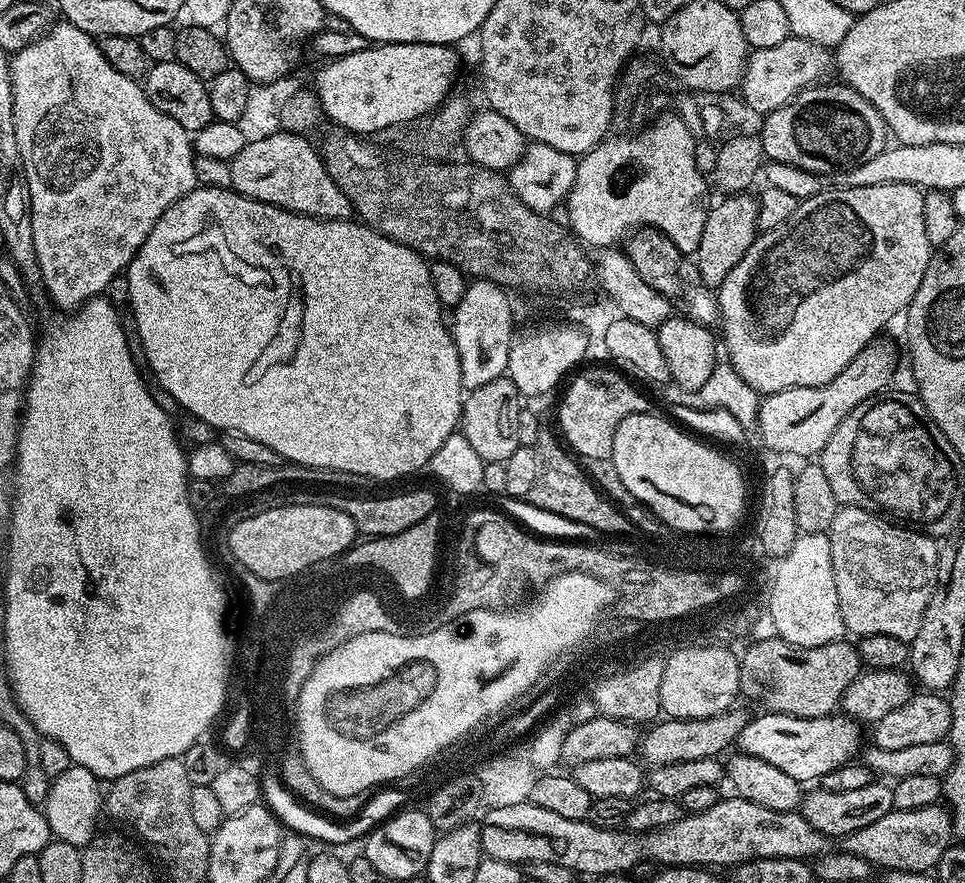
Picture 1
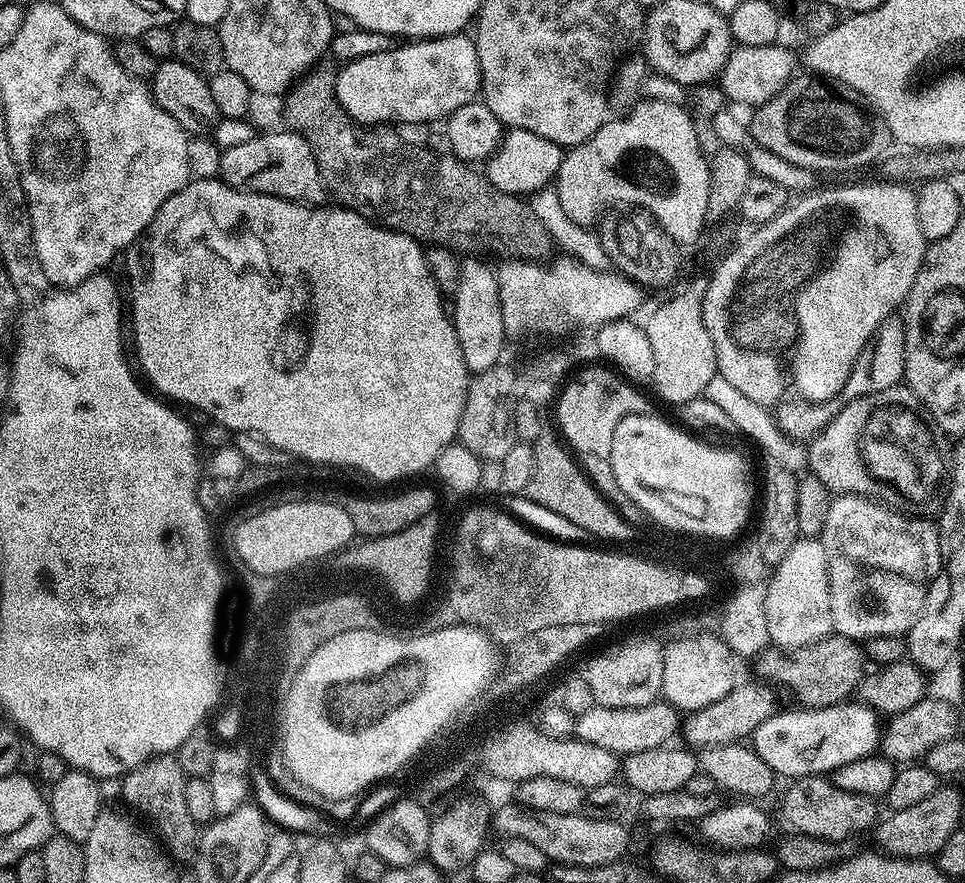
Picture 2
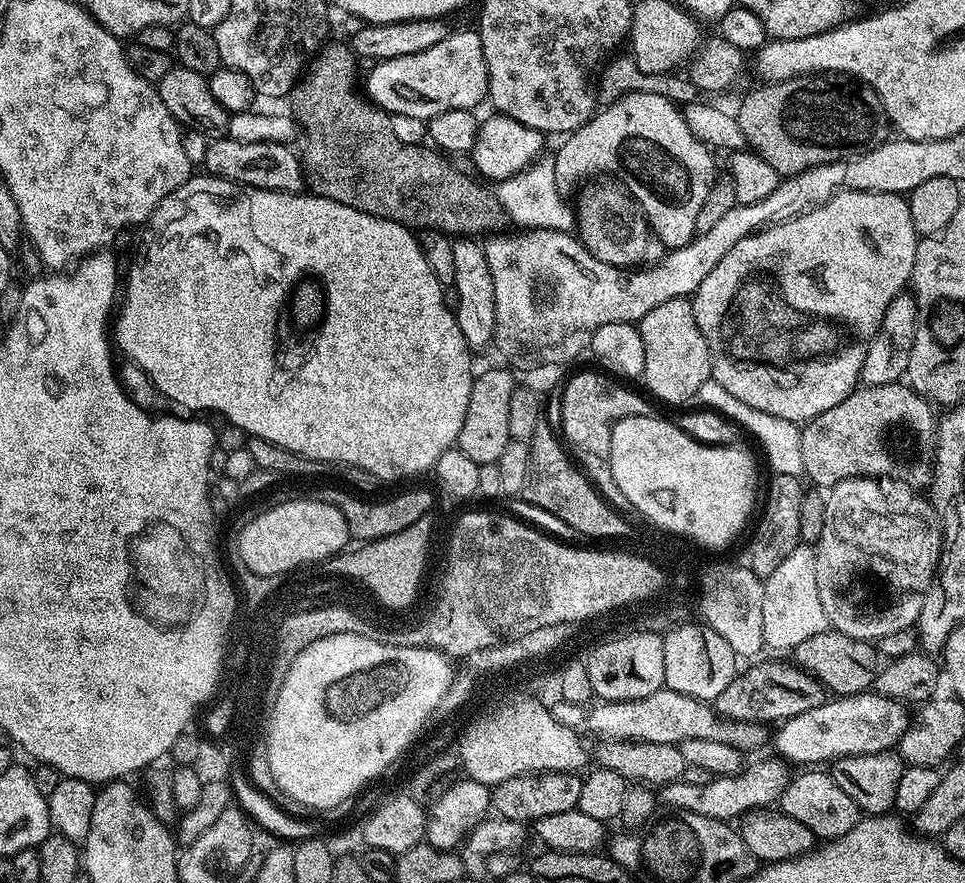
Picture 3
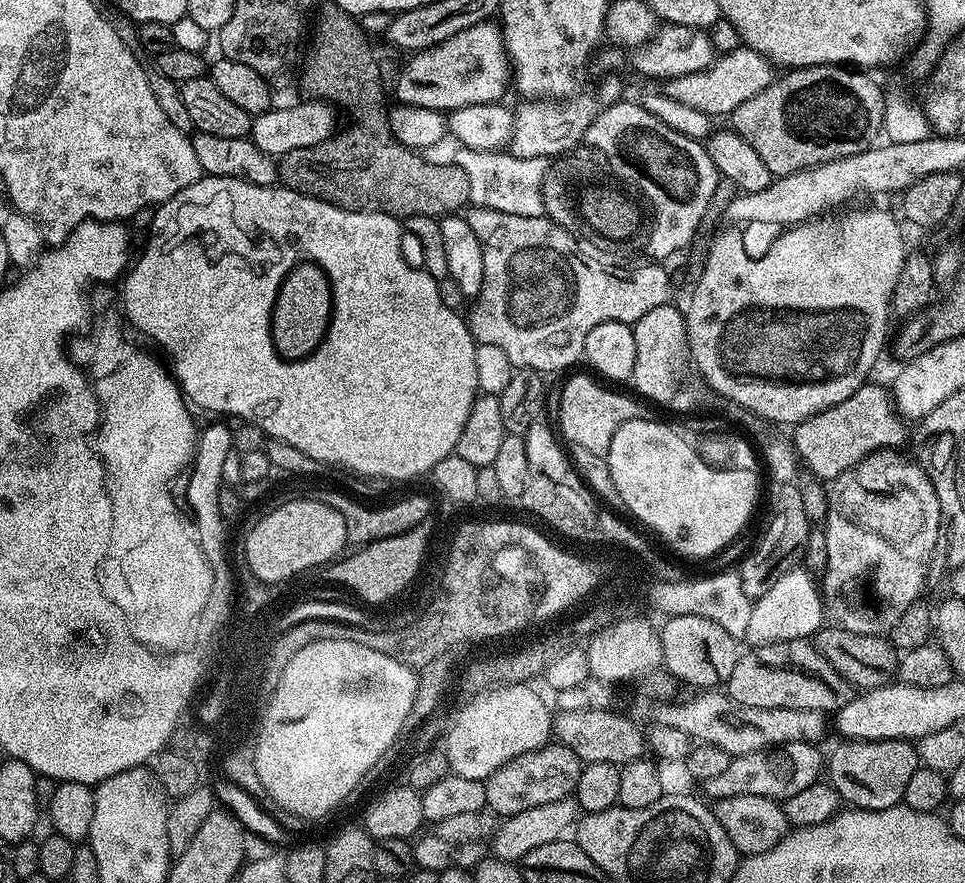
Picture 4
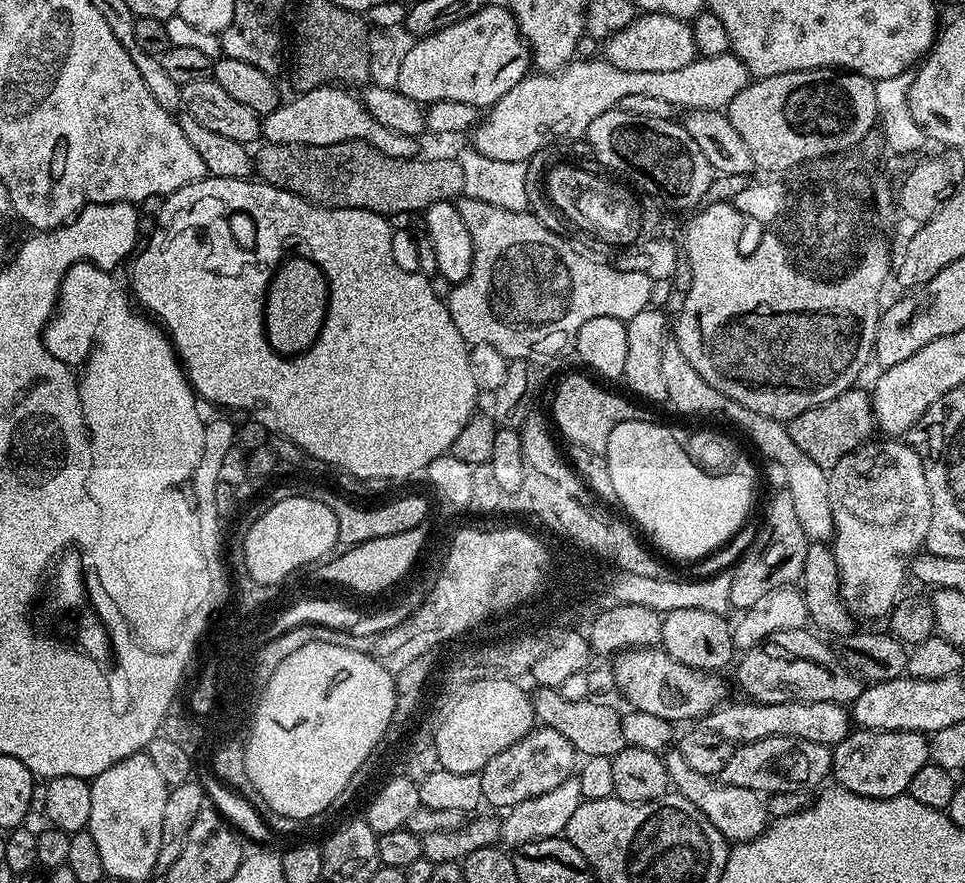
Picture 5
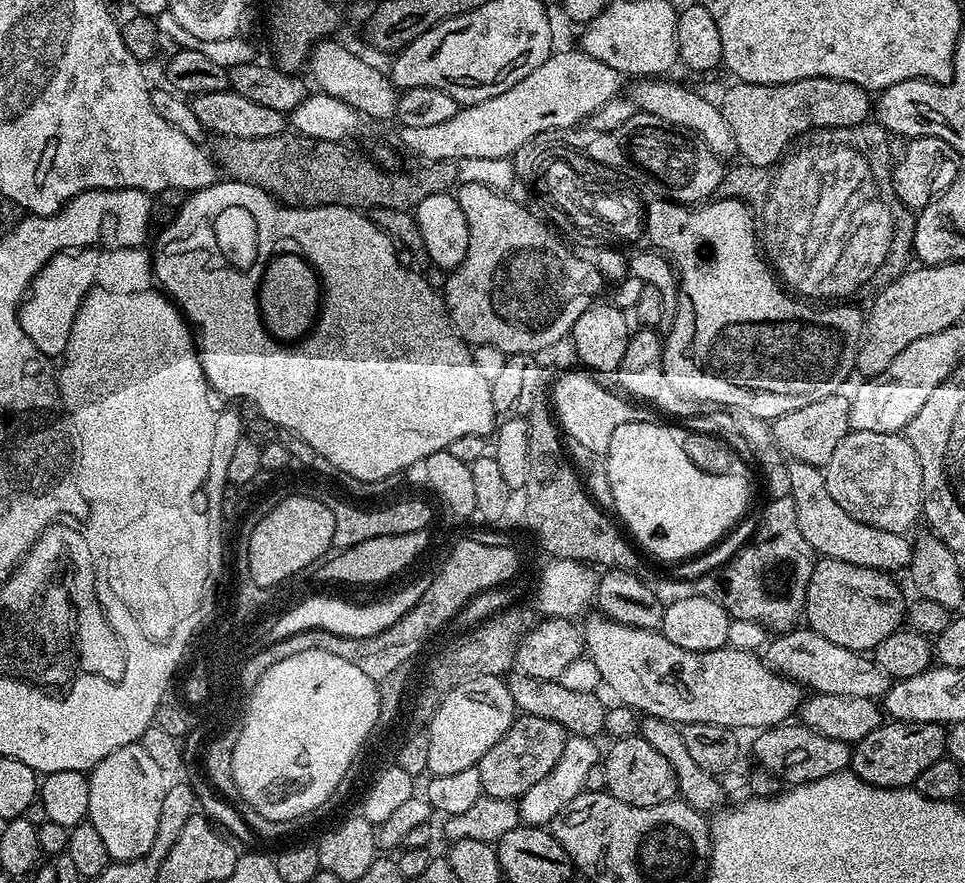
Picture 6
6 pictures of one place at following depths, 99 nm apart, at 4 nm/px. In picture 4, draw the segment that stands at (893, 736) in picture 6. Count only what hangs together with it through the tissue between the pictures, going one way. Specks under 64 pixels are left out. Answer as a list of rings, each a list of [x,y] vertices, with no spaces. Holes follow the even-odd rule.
[[[844,740],[826,756],[826,780],[840,795],[845,805],[866,810],[886,810],[901,803],[906,794],[906,785],[914,775],[914,770],[921,768],[920,753],[911,740]]]

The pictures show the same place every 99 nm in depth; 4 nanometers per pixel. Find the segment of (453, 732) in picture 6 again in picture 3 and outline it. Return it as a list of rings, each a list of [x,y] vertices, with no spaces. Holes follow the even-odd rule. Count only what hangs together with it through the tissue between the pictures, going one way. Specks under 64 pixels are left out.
[[[531,702],[519,708],[500,712],[483,723],[476,724],[467,739],[463,740],[464,760],[470,772],[467,779],[477,780],[489,786],[506,782],[506,778],[526,776],[533,772],[575,772],[581,771],[590,752],[580,741],[581,733],[554,718],[551,707]]]

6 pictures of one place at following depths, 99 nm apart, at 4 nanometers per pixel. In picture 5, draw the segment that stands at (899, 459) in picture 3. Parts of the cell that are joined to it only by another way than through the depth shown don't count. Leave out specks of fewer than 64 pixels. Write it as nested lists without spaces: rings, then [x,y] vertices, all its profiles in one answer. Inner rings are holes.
[[[860,386],[847,388],[838,398],[830,398],[830,402],[822,402],[810,410],[802,410],[794,419],[787,421],[790,438],[794,438],[806,455],[818,466],[831,469],[846,454],[850,454],[873,435],[874,417],[872,414],[872,398]]]

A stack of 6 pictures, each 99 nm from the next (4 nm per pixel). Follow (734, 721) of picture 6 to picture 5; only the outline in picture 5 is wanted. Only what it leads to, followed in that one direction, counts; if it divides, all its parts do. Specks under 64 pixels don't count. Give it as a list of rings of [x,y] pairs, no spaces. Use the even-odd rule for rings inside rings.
[[[660,646],[629,648],[619,653],[611,664],[612,676],[621,694],[632,703],[629,705],[637,712],[658,714],[658,718],[696,722],[719,708],[727,697],[724,696],[728,688],[724,685],[723,675],[684,666],[682,662],[670,658],[670,654]]]

